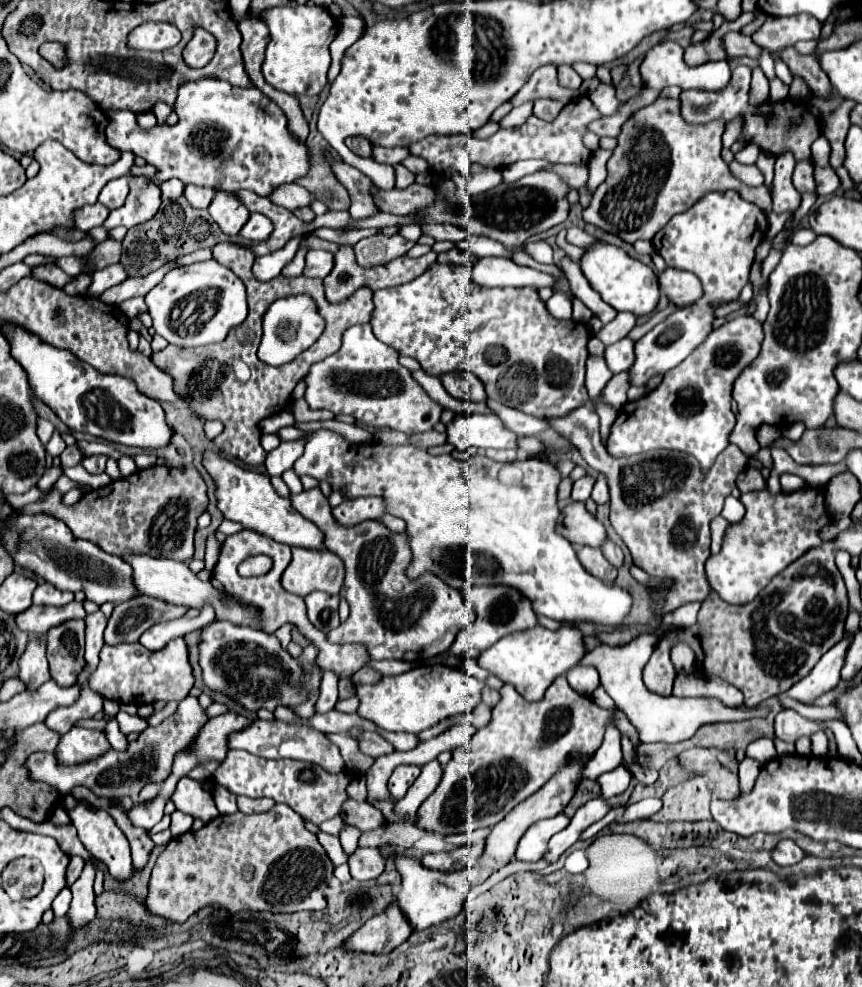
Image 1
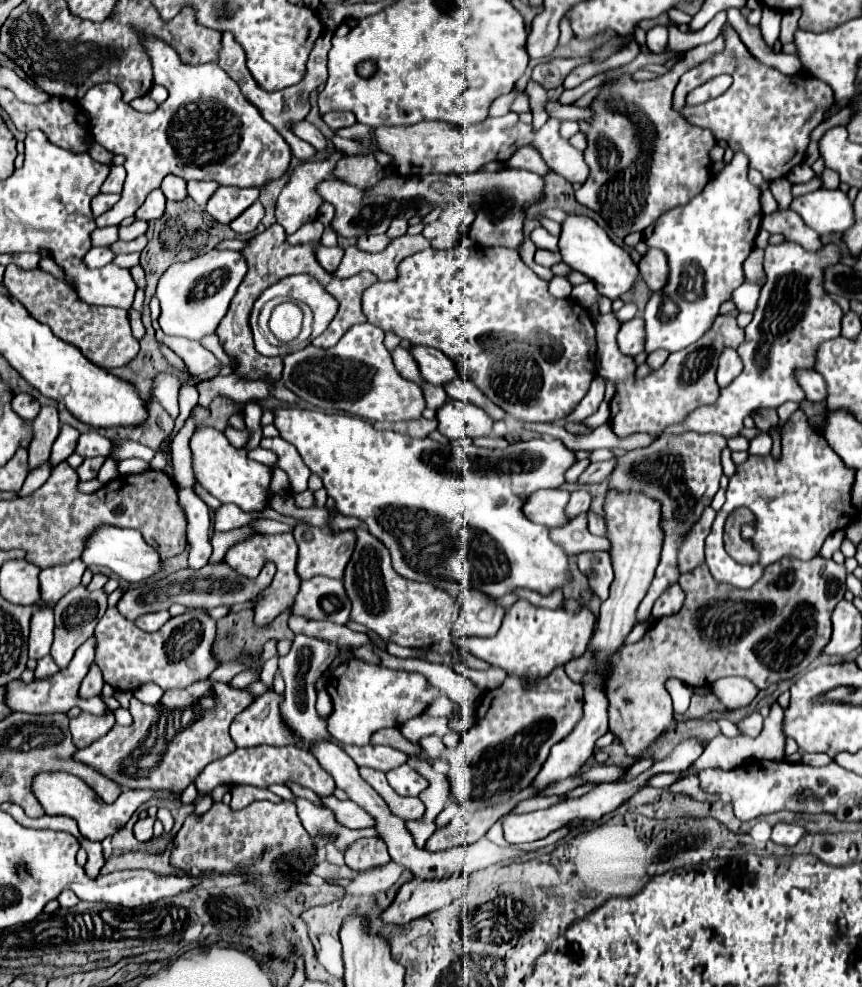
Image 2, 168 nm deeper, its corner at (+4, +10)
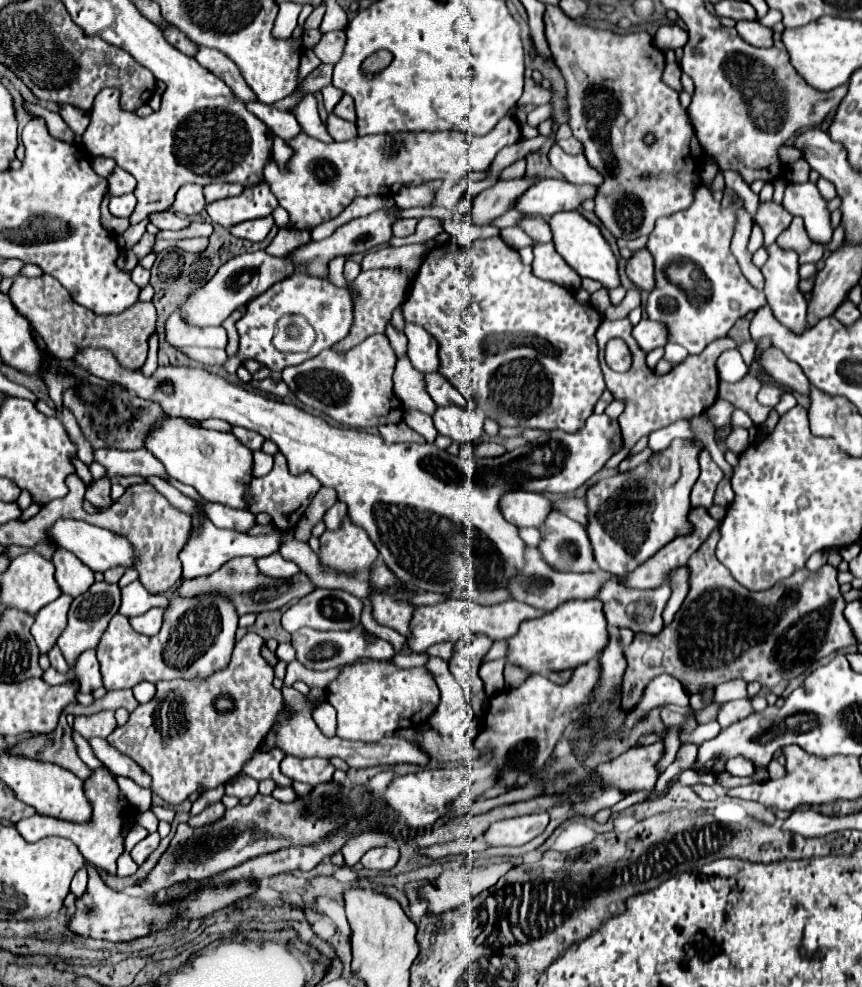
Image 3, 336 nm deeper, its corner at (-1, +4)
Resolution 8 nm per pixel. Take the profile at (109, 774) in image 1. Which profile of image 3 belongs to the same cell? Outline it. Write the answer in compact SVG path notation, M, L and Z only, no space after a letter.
M248 632L236 642L232 652L230 664L212 674L206 680L170 680L156 684L156 696L148 704L140 704L124 726L118 726L110 736L108 742L128 758L132 758L150 778L152 778L152 794L160 796L164 802L176 806L182 804L192 792L196 790L210 790L218 784L232 780L236 774L242 772L244 764L252 760L256 746L260 746L262 738L266 736L268 728L274 722L274 716L282 710L282 692L272 688L272 666L262 658L260 650L264 640L254 632Z

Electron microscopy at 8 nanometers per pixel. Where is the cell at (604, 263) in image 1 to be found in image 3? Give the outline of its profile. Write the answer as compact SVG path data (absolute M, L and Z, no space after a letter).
M576 210L570 212L558 212L548 220L552 234L554 234L554 246L556 252L566 260L566 264L582 278L592 278L600 282L604 288L612 290L620 286L620 276L618 276L618 258L614 256L610 244L604 240L600 234L598 226L588 222L582 214Z

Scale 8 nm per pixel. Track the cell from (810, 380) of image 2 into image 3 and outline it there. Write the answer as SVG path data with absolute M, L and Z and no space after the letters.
M768 348L764 352L762 364L764 364L766 372L772 374L780 384L788 386L794 392L800 392L800 394L808 396L810 380L804 376L802 368L796 362L792 362L784 356L784 352L780 352L778 348Z

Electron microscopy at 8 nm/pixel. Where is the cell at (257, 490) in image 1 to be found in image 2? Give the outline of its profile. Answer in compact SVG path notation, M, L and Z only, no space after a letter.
M201 426L189 440L193 452L193 474L195 480L207 488L221 504L237 504L245 512L261 512L269 504L269 482L271 468L247 458L247 450L231 446L223 432L213 426Z

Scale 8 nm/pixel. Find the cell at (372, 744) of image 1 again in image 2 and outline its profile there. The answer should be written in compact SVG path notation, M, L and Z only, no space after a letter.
M387 728L387 730L379 730L371 736L371 744L385 744L385 746L393 746L399 748L401 752L409 754L409 756L417 756L423 752L423 748L411 740L407 740L399 728Z

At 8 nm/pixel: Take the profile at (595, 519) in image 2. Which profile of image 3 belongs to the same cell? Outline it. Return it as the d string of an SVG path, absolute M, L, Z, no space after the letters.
M566 498L566 500L554 502L554 508L560 510L562 514L570 516L572 520L584 524L584 528L588 528L588 506L586 506L586 500L582 500L582 498Z

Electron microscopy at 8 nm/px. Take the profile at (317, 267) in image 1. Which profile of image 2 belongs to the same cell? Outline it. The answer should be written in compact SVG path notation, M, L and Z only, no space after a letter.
M321 246L317 250L317 258L319 258L319 264L327 270L327 272L333 272L339 268L341 260L343 260L343 250L337 246L337 248L327 248L327 246Z

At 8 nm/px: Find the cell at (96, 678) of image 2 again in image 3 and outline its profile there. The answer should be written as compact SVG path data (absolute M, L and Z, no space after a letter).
M86 650L80 654L80 658L76 660L76 666L74 666L74 674L80 680L80 692L84 692L84 694L92 694L92 690L102 686L96 650Z

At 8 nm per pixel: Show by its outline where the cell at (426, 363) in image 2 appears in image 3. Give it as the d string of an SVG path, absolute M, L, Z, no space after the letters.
M406 324L404 334L408 338L408 358L412 366L422 374L438 372L440 360L438 360L436 340L416 324Z

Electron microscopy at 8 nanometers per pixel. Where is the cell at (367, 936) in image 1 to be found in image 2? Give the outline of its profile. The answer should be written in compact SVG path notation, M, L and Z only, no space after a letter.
M469 874L449 876L441 880L415 878L401 886L395 902L381 916L385 924L407 924L423 914L435 912L465 894Z

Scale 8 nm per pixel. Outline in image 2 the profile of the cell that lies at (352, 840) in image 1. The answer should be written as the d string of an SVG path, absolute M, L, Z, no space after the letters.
M321 796L319 798L325 806L331 806L331 810L335 810L335 816L339 822L343 822L343 826L353 828L353 830L361 830L361 828L373 828L375 826L375 818L371 818L363 808L359 808L355 802L351 800L337 800L335 796Z

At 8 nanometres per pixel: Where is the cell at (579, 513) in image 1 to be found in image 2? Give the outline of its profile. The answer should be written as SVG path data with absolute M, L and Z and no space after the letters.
M537 490L529 494L529 498L523 502L523 514L531 522L543 524L547 528L565 526L569 522L563 514L567 498L567 490Z

